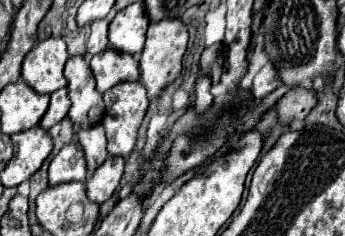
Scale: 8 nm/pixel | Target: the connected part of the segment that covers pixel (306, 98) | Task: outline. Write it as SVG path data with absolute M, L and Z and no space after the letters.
M292 88L288 90L278 102L276 102L276 112L278 112L278 122L288 126L292 120L304 120L308 112L316 104L316 94L314 90L302 90L302 88Z

